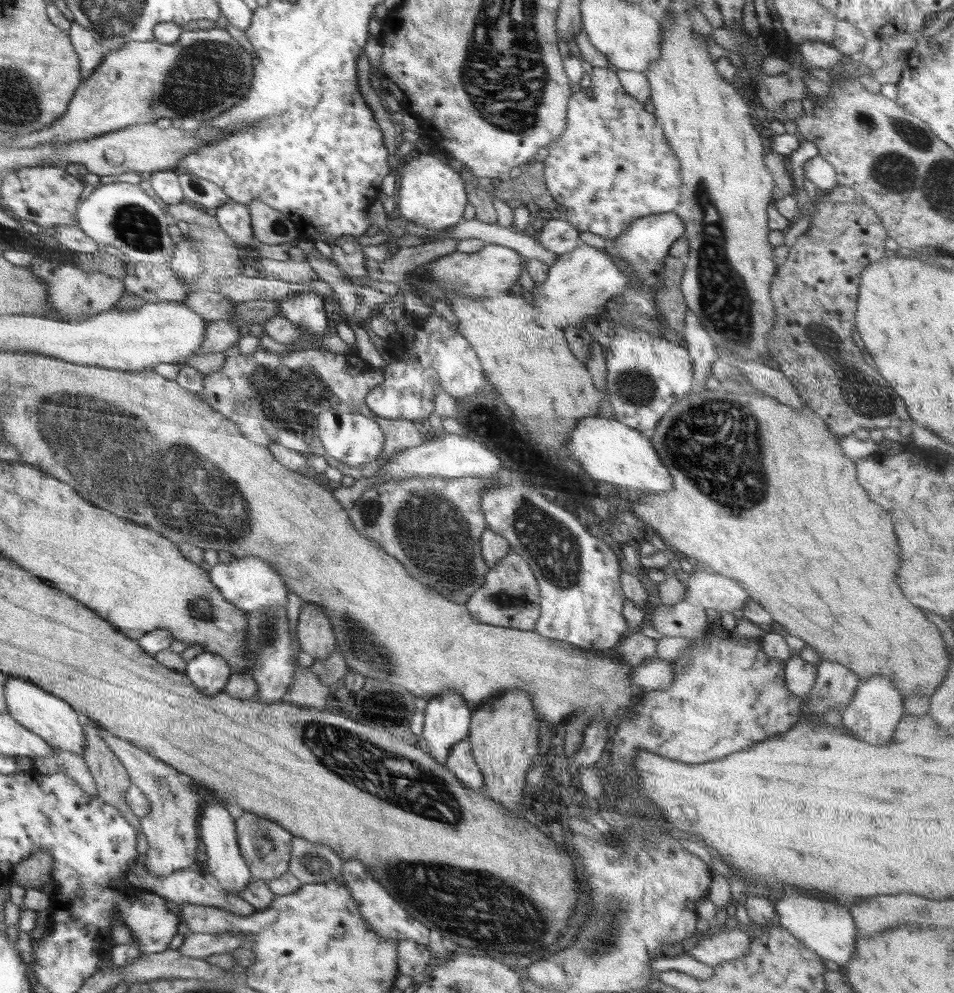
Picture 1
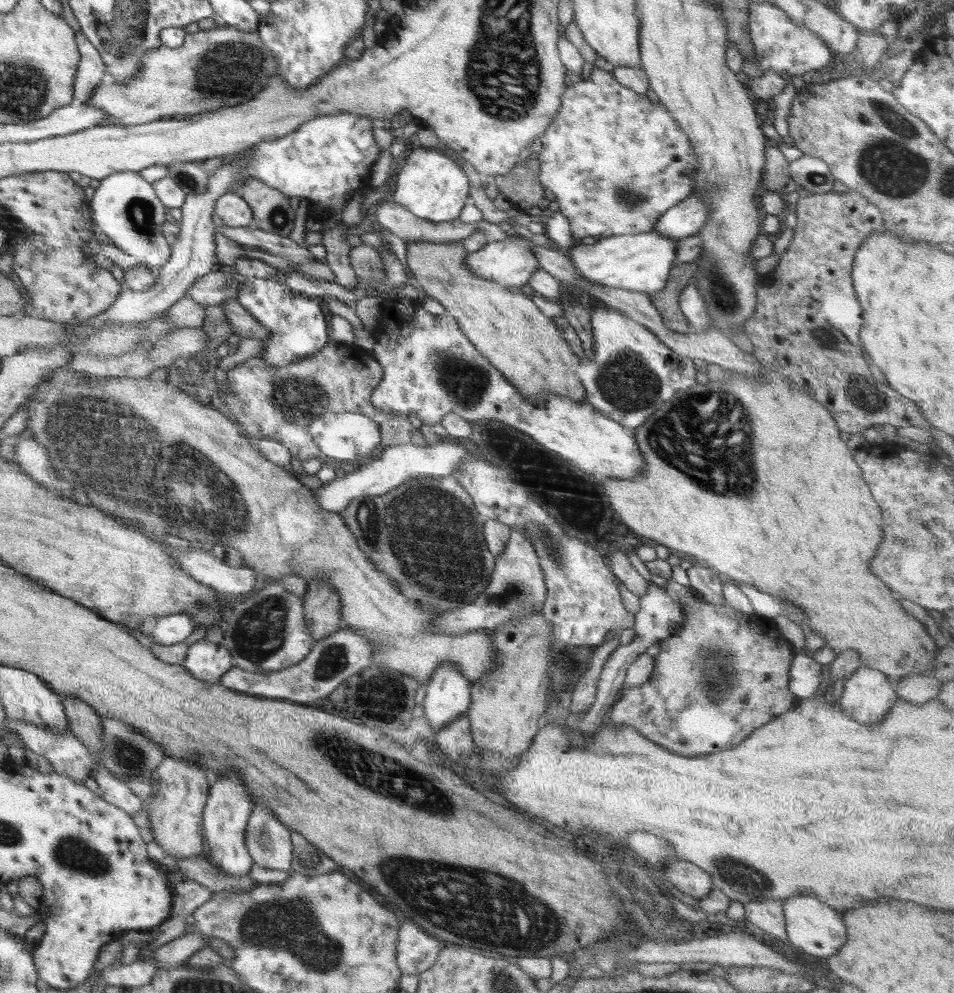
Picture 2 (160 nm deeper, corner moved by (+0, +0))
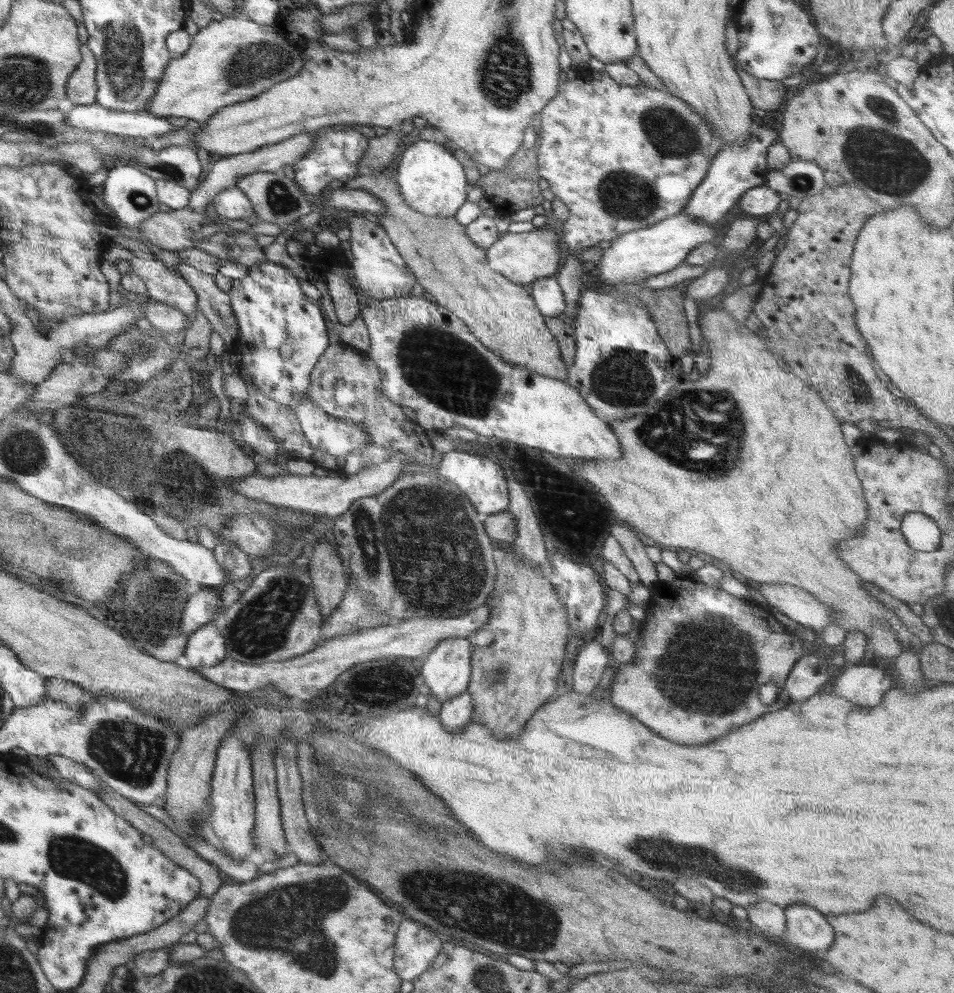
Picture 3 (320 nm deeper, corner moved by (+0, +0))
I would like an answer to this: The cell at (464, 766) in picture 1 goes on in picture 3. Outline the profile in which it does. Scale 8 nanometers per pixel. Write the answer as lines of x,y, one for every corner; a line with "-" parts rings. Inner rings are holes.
466,690
446,701
439,714
443,727
450,732
460,732
472,721
473,702
471,694

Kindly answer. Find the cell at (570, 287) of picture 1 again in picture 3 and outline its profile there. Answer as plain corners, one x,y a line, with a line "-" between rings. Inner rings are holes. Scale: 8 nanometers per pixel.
678,213
655,225
632,230
610,241
611,245
608,249
604,249
600,261
588,264
588,268
611,285
620,283
643,285
649,276
662,274
680,266
694,247
714,241
716,233
716,229
712,226
690,218
687,214

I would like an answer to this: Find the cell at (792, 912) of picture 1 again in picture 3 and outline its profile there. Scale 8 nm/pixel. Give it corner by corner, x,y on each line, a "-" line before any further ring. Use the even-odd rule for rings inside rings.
788,906
783,909
787,944
816,957
834,944
834,930
826,922
824,914
810,906

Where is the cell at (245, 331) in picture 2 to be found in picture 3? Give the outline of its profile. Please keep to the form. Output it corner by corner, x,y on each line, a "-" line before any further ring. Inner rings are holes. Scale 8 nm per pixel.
182,262
175,269
194,289
197,296
196,311
201,311
212,330
218,332
226,346
232,347
237,338
237,322
229,294
216,286
214,275

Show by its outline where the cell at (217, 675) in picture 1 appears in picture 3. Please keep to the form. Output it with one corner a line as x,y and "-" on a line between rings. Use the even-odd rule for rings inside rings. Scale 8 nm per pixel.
214,622
204,624
190,635
184,656
191,668
216,666
225,660
227,657
225,638

